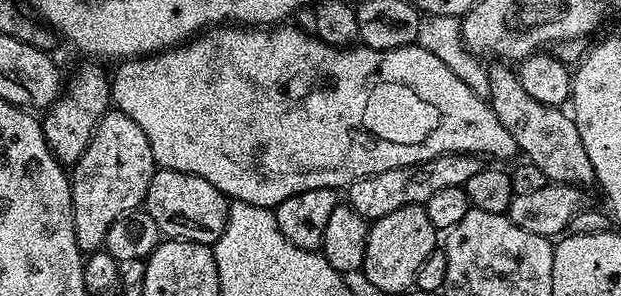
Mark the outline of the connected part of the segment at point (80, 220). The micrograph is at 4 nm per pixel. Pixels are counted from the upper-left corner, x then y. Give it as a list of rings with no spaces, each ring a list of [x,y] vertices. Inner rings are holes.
[[[118,111],[107,112],[97,123],[85,155],[70,170],[75,238],[84,254],[104,248],[106,233],[119,217],[136,212],[146,202],[149,183],[157,166],[145,131]]]

